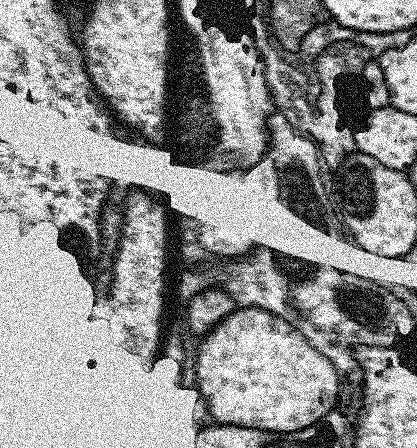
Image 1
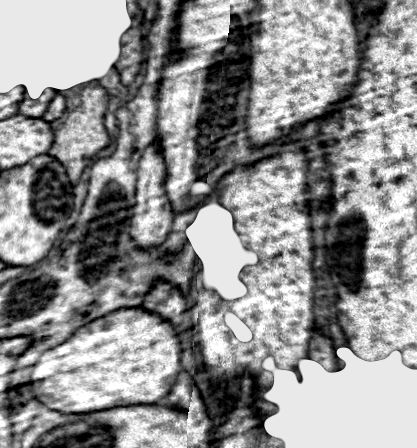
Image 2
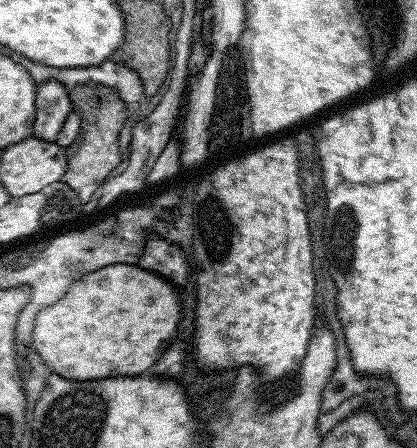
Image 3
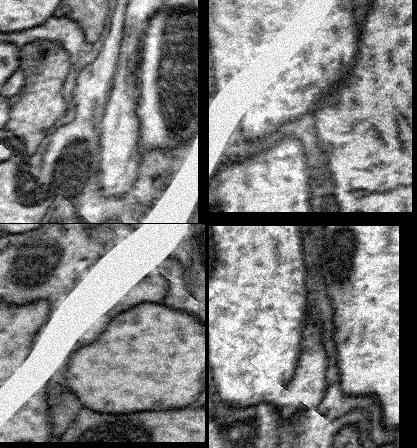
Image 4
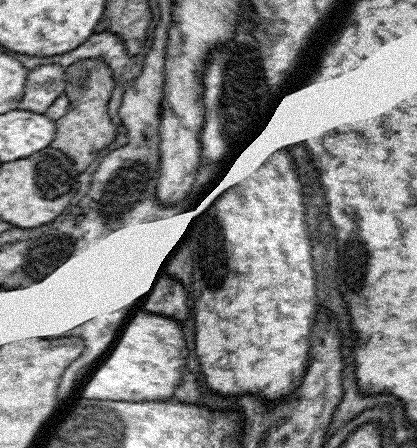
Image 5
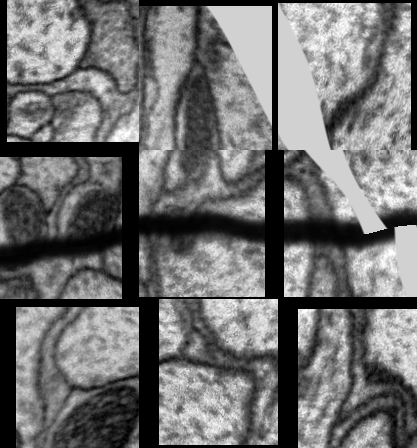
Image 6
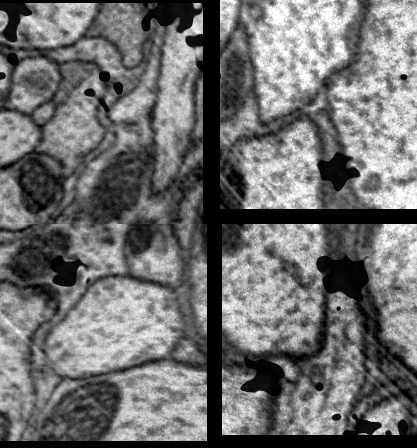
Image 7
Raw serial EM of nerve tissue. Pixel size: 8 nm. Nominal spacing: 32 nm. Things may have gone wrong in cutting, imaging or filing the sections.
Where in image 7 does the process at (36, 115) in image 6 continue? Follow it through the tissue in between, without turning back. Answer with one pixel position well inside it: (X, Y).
(34, 81)

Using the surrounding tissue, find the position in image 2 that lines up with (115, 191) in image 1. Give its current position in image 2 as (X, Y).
(319, 159)

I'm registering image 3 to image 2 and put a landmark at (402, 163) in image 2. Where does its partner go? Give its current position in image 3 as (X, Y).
(391, 163)

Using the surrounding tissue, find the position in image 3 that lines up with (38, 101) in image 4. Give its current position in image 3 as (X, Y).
(93, 153)

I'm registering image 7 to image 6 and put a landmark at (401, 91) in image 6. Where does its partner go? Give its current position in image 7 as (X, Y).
(388, 64)

